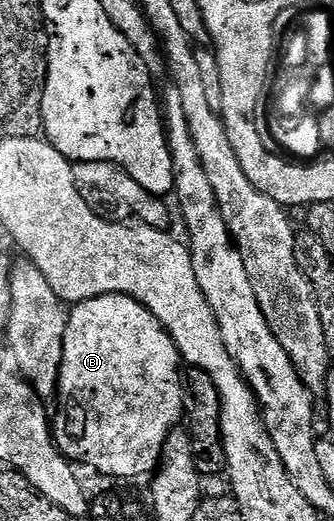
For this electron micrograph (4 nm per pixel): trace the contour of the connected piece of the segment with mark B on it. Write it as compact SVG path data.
M102 295L70 308L57 388L59 408L55 419L53 415L53 438L72 464L84 463L115 479L150 476L159 464L169 433L176 430L175 422L184 418L184 390L177 345L145 305L128 295Z

